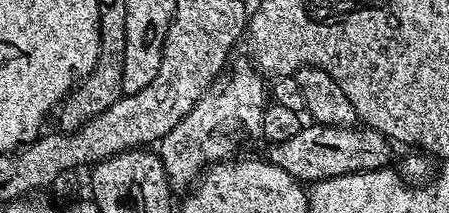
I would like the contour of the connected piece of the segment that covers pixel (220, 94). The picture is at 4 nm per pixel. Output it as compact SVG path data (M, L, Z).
M231 70L225 77L215 79L202 100L157 144L156 151L162 157L171 188L189 188L211 165L229 160L242 135L257 136L261 132L268 87L262 84L263 76L257 70L249 70Z

